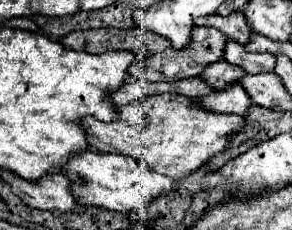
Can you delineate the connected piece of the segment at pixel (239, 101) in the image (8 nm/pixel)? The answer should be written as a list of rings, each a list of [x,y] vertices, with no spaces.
[[[238,82],[234,86],[226,86],[226,90],[218,90],[218,92],[214,90],[206,94],[206,98],[198,98],[196,102],[202,102],[206,110],[214,110],[222,114],[238,114],[238,116],[246,116],[246,110],[252,104],[246,90]]]

